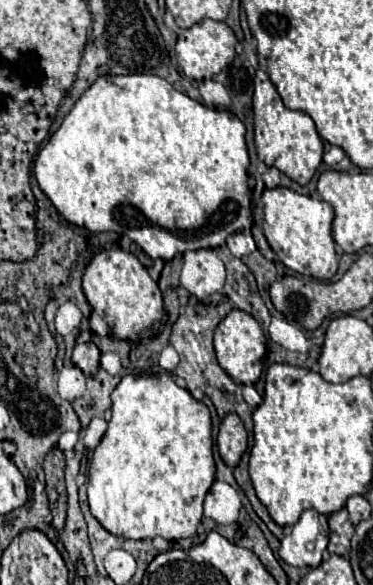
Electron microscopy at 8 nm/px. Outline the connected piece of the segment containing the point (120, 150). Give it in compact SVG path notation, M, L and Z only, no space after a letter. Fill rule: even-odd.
M134 73L134 75L100 75L84 93L82 97L74 103L72 111L64 117L62 125L58 131L48 139L48 143L40 149L36 163L34 163L34 175L44 191L44 195L54 203L58 213L72 225L84 227L92 233L102 233L102 231L114 231L120 235L128 235L134 243L138 243L146 255L152 259L164 259L170 261L176 255L182 255L186 251L194 249L216 249L226 243L228 235L234 235L238 231L250 229L252 227L252 203L250 203L250 189L246 185L248 181L248 149L246 149L246 127L244 123L228 109L210 109L188 95L180 93L174 89L166 79L158 75L146 75L146 73Z

